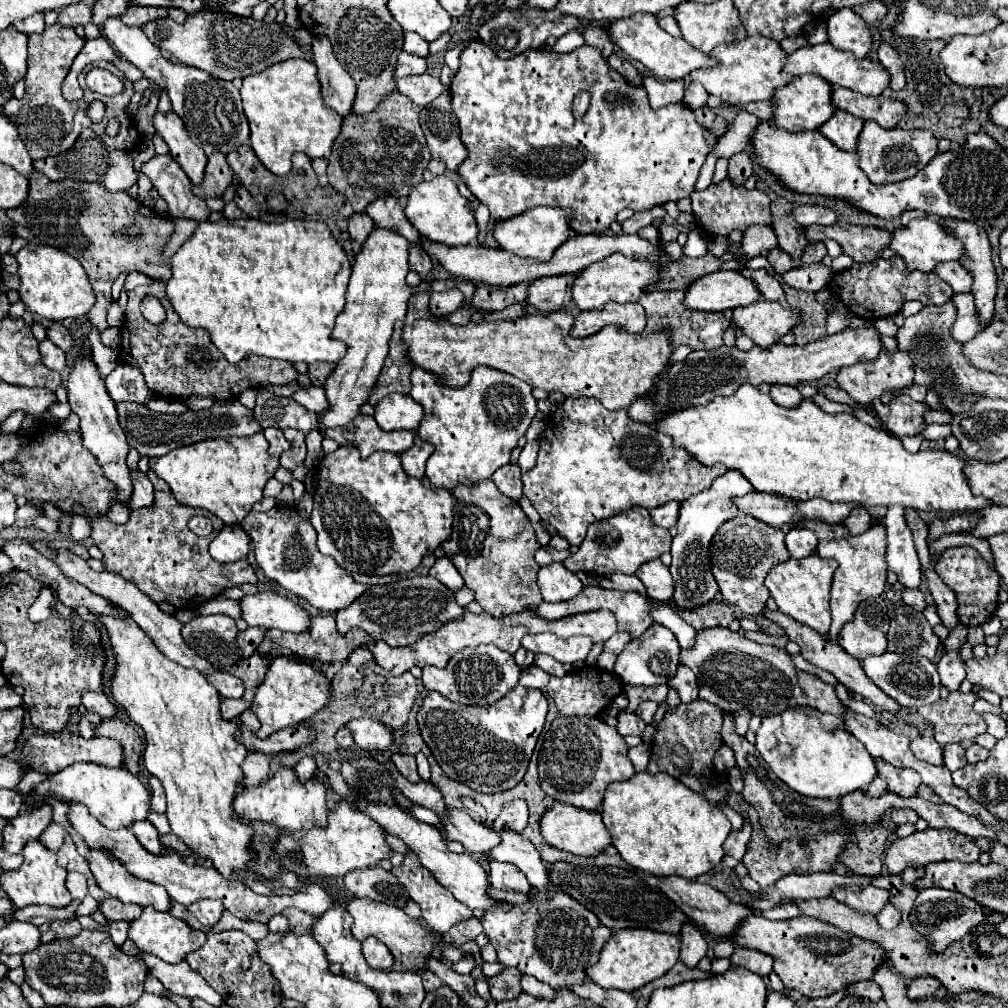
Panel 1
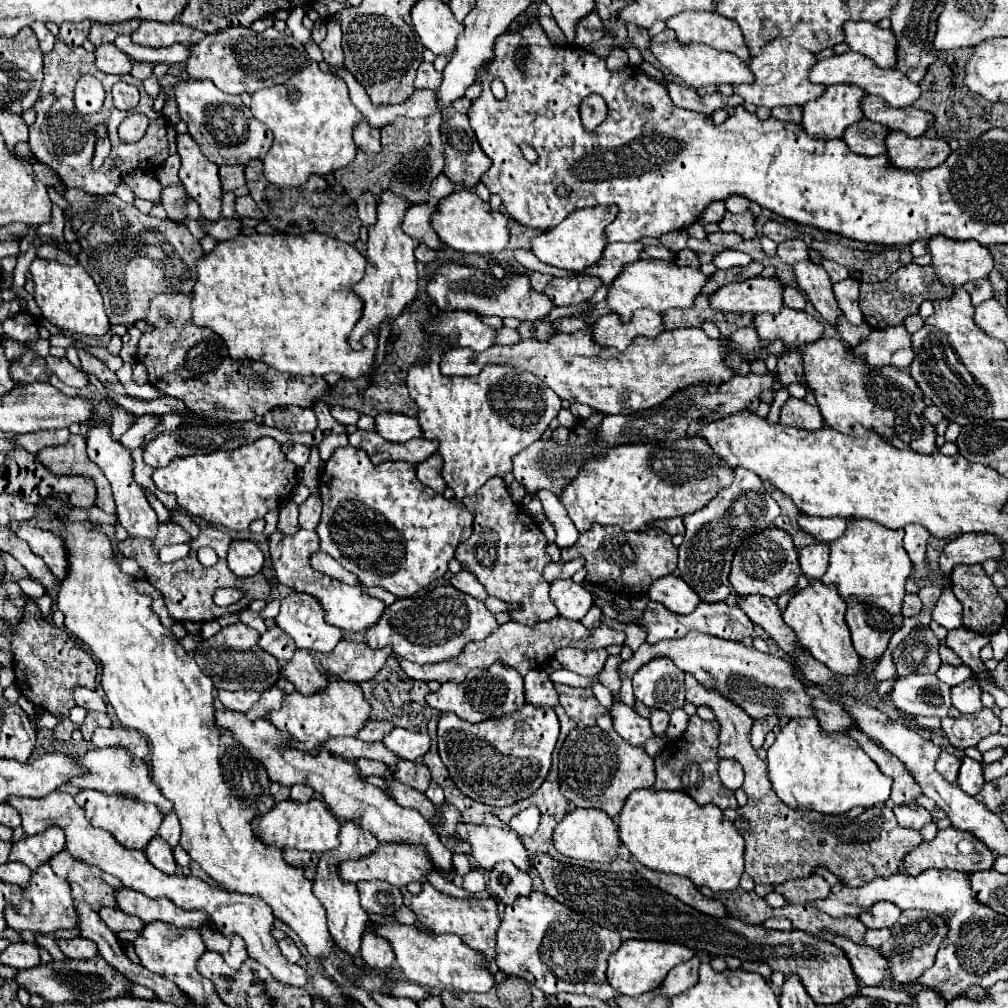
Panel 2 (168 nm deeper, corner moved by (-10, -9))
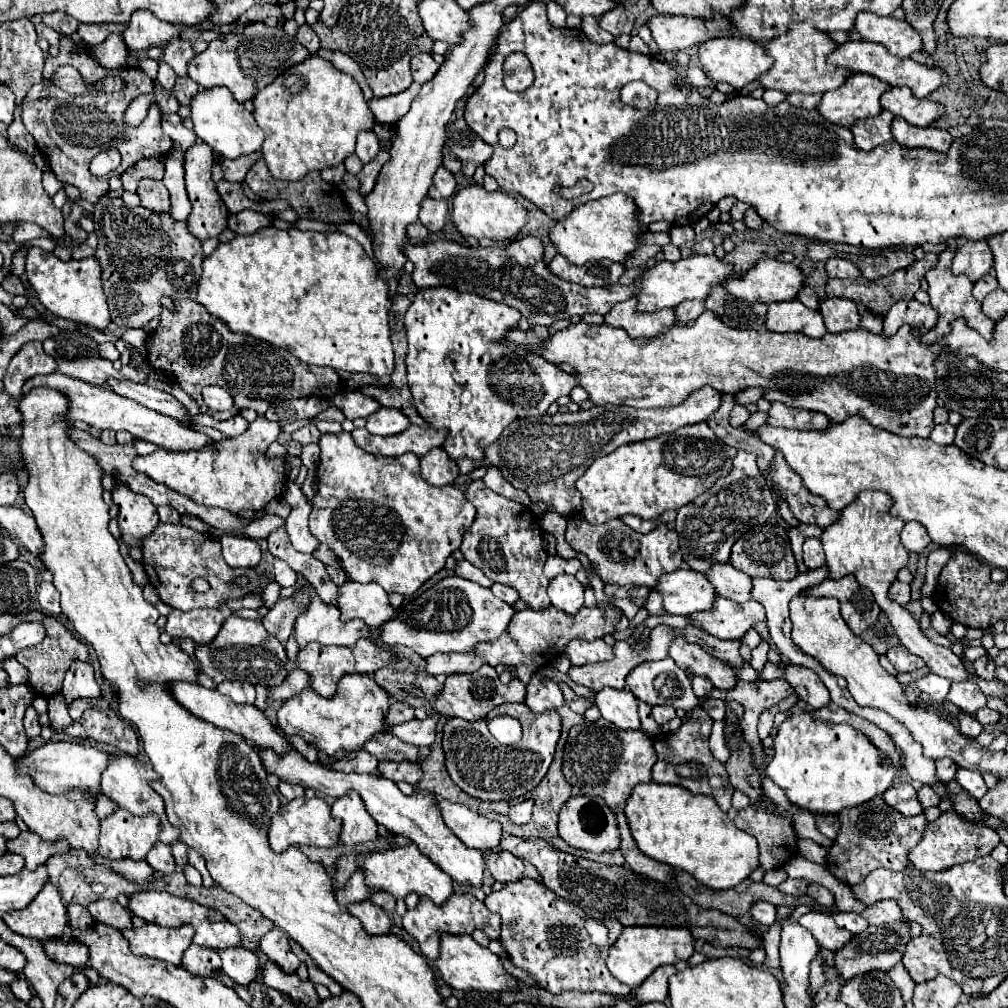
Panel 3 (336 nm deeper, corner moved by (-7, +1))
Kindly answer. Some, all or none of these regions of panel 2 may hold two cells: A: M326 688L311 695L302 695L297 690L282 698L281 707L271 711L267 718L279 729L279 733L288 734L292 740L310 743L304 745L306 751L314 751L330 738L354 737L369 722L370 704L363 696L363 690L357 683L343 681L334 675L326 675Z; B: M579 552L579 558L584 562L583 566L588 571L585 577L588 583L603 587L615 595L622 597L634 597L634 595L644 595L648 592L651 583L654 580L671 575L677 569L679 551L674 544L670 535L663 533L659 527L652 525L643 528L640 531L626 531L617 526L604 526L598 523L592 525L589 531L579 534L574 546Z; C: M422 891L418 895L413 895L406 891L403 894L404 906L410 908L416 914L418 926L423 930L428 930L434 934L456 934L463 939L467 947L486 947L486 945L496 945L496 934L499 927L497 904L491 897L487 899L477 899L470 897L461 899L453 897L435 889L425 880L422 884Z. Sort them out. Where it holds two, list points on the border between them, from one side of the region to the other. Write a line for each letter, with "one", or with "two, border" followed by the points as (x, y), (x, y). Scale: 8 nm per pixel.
A: one
B: one
C: one

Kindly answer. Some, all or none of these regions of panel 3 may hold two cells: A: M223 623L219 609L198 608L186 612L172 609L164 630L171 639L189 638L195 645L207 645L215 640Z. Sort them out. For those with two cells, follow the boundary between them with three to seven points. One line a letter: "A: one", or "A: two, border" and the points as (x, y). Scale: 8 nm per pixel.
A: one

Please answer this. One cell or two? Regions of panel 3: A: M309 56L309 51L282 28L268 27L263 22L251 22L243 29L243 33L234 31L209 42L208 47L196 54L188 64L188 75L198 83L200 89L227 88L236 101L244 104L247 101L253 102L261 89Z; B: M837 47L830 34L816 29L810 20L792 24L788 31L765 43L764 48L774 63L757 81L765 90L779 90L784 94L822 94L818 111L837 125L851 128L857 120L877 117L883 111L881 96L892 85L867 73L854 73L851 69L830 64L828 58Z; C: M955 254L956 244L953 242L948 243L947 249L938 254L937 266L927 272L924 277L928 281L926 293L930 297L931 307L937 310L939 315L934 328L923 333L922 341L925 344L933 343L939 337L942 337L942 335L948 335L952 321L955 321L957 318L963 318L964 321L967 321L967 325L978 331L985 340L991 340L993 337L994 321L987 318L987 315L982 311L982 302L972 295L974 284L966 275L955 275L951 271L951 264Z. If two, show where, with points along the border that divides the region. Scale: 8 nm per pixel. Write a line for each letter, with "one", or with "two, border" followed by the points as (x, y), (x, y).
A: one
B: two, border (852, 72), (841, 86), (827, 90), (822, 94)
C: one

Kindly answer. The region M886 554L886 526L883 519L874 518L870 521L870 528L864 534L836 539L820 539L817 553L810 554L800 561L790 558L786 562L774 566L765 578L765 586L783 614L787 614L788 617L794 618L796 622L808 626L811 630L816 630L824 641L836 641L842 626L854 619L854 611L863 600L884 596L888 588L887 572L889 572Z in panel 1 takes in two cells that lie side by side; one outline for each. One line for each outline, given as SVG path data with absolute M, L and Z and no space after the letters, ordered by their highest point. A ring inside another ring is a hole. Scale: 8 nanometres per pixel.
M874 518L870 521L870 528L858 536L849 535L836 539L820 539L817 554L821 559L837 562L831 583L831 631L830 640L836 641L845 623L854 619L854 611L867 598L884 596L889 572L887 554L887 531L883 519Z
M813 553L803 560L797 561L790 558L786 562L774 566L765 578L765 586L768 588L770 597L778 605L778 609L788 617L794 618L796 622L800 622L801 625L816 630L817 634L821 634L821 637L824 638L824 641L830 640L832 623L829 604L830 590L836 568L837 562L821 559L817 553Z

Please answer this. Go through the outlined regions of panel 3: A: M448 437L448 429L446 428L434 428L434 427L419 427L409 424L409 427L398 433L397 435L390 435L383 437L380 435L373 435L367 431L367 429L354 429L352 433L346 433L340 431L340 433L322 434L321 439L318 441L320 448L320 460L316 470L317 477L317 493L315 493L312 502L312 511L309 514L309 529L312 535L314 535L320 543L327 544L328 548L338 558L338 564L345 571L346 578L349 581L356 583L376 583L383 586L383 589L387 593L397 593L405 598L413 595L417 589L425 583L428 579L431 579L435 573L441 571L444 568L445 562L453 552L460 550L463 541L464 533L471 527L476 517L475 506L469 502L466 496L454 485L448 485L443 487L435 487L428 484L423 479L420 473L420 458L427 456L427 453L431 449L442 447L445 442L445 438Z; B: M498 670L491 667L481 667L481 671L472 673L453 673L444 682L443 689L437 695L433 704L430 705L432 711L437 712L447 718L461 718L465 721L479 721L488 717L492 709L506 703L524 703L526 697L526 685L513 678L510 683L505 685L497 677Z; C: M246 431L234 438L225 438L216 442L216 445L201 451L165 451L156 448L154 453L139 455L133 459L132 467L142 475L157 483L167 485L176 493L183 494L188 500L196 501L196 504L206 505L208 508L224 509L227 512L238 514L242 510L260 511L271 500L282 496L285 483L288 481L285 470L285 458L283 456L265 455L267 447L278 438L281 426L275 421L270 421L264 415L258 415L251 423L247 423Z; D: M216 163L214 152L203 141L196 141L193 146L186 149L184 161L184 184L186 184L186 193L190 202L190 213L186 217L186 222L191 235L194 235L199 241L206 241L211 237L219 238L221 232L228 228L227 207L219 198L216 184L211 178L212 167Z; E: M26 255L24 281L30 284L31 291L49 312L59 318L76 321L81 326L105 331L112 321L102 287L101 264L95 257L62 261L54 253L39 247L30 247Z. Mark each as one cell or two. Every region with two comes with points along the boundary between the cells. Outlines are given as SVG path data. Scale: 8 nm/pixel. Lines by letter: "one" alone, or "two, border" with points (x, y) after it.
A: two, border (351, 434), (352, 439), (361, 448), (372, 454), (396, 456), (409, 451), (420, 457)
B: one
C: one
D: one
E: one

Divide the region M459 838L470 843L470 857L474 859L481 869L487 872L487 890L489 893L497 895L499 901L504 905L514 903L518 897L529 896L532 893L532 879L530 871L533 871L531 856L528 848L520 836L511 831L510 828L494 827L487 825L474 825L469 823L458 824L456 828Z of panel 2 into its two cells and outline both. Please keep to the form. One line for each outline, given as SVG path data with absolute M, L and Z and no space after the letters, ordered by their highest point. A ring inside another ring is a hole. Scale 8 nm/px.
M469 823L458 824L459 838L470 843L470 857L481 869L489 872L497 863L510 861L521 871L533 871L531 856L520 836L510 828Z
M505 861L503 863L497 863L494 869L491 869L486 874L487 878L487 890L489 893L497 895L499 901L504 905L510 905L514 903L518 897L529 896L532 893L532 879L528 872L521 871L518 867L514 866L514 863Z

